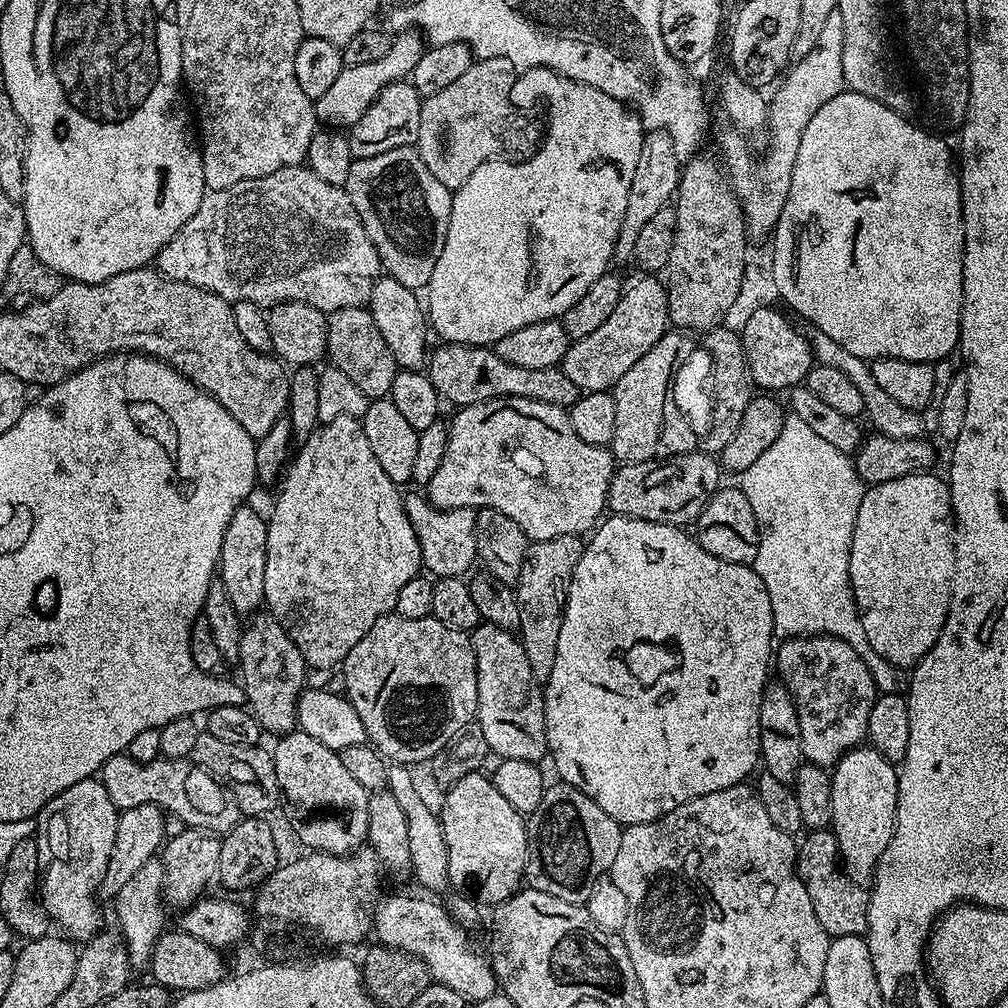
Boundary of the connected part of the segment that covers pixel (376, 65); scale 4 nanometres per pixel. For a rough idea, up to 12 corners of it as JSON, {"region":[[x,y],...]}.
{"region":[[395,33],[382,58],[345,66],[314,101],[316,118],[348,130],[378,94],[411,77],[426,41]]}

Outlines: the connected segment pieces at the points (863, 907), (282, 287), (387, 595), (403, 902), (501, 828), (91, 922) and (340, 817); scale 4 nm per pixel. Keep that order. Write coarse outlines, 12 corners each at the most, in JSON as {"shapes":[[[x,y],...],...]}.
{"shapes":[[[831,830],[798,844],[796,873],[832,938],[864,936],[869,893]],[[307,166],[208,192],[156,255],[229,302],[365,307],[382,275]],[[336,416],[267,517],[264,604],[343,665],[421,575],[398,485]],[[427,895],[374,909],[385,948],[422,958],[469,1002],[497,995],[489,957]],[[480,770],[442,798],[449,885],[495,906],[521,887],[525,817]],[[98,778],[35,817],[40,903],[73,941],[101,931],[120,812]],[[299,730],[271,749],[308,850],[365,847],[368,798],[340,753]]]}

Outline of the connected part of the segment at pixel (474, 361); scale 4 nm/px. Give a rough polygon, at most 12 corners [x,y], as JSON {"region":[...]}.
{"region":[[488,346],[431,349],[426,374],[455,406],[513,396],[567,410],[563,367],[510,366]]}

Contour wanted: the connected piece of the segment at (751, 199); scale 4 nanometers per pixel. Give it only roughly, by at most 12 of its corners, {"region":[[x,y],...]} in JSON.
{"region":[[840,12],[768,100],[768,157],[720,140],[747,231],[775,229],[798,142],[845,91]]}

